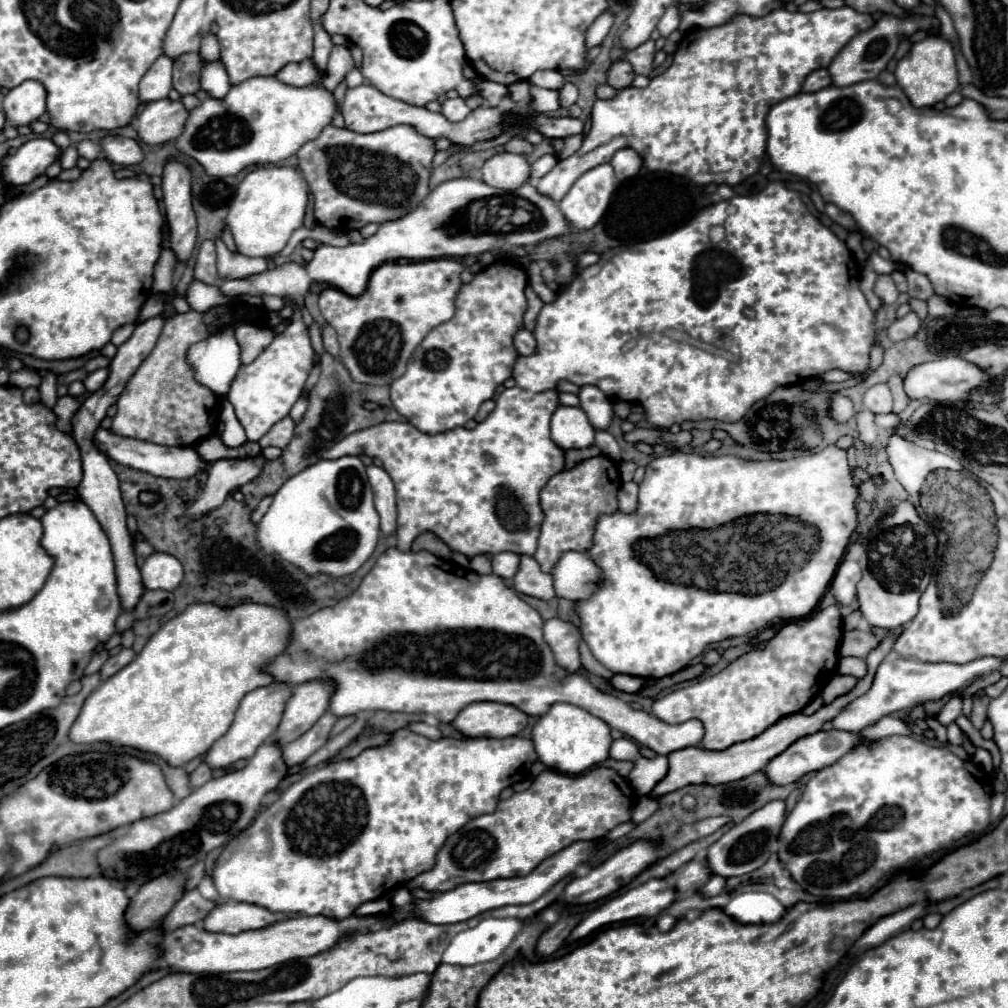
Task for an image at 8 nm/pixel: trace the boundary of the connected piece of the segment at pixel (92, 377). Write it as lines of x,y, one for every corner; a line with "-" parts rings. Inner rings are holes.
99,369
99,371
93,371
89,373
85,379
83,379
83,385
85,385
85,391
93,393
95,389
99,389
103,385
103,381
107,379
107,369

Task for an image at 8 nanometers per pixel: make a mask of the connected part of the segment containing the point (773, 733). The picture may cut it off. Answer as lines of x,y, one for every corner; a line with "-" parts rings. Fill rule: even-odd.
889,633
889,637
885,637
881,641
881,645
877,649
873,649
869,653
869,657
865,659
867,661
867,667
869,667
869,673
857,681
857,685
845,693
843,697
837,697
833,703
829,705
823,705
819,711
815,711
813,715
803,715
803,713
795,713
795,715
789,715
789,717
783,717
779,723
771,725
767,731
763,731
761,735
753,737
753,739
747,739
747,741
739,741
735,745
731,745
729,749
723,749
723,751
707,751
707,749
701,749
701,747
683,747
683,749
677,749
669,755
669,773
655,785
655,789
651,791
649,797
661,797
661,795
667,795
671,791
677,791
685,785
723,785
723,783
731,783
731,781
737,781
739,777
747,777
751,773
757,773
761,771
767,761
771,761
775,755
783,753
791,743
795,743
799,737
807,737
807,735
813,735
817,731
821,731
821,725
825,721
831,721
839,715
839,711
843,707
847,707
851,701
855,701
857,697
861,697
873,683
873,675
875,675
875,669
879,667
879,663
889,655
891,647
893,647
893,637
897,633

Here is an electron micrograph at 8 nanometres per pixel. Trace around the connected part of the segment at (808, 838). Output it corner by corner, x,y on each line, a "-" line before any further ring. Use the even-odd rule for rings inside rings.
909,735
855,745
835,765
819,769
783,823
777,855
791,877
815,897
865,897
891,873
907,869
925,855
949,851
965,837
981,835
989,825
991,777
975,763
959,759
947,747
931,747

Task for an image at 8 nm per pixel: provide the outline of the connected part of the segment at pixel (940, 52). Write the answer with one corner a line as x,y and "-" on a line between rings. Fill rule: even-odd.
925,37
923,41
915,43
911,51
897,63
895,69
897,85
905,91
909,97
911,105
915,107
931,107
939,101
943,101
947,95
957,91
959,81
957,81
957,67
955,67
955,53
949,41
941,37

